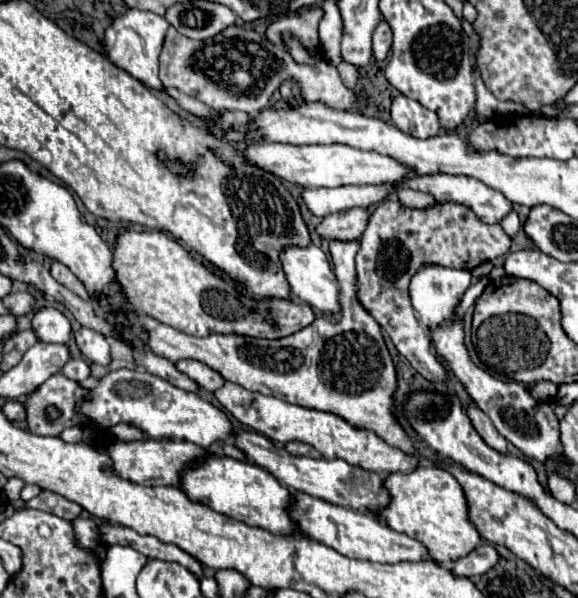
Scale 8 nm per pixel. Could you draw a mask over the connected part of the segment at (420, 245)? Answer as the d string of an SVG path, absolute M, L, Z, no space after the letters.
M396 198L382 200L374 210L366 232L362 234L362 246L356 254L358 286L362 306L376 318L376 322L388 332L394 346L410 364L428 380L444 380L446 368L430 352L430 332L420 324L418 314L410 304L408 284L412 276L430 264L444 268L472 270L486 260L504 256L510 248L510 238L500 224L484 224L466 206L444 202L434 204L428 210L414 210L402 206Z

